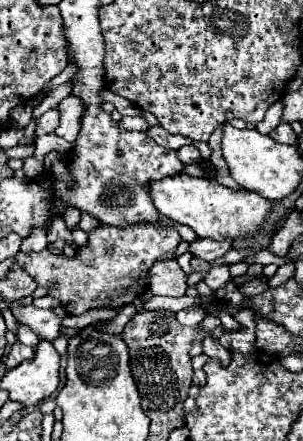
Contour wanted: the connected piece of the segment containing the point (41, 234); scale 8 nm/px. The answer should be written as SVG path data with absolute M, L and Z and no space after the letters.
M33 231L33 235L29 235L29 239L25 239L21 243L21 251L23 253L39 253L43 249L47 249L49 241L47 241L47 233L45 231Z

